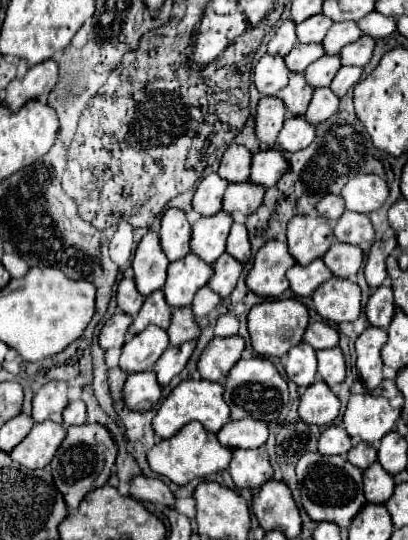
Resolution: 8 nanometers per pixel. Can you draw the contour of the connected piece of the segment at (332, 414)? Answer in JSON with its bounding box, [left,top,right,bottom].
[298,380,340,428]

